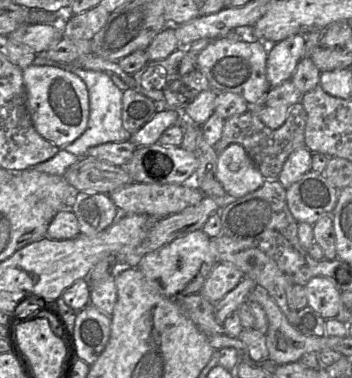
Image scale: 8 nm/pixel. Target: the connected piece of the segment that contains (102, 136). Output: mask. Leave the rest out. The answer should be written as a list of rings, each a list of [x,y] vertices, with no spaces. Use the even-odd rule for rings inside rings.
[[[37,56],[32,65],[53,66],[70,71],[79,76],[86,84],[89,93],[90,116],[84,133],[72,143],[64,146],[51,159],[39,163],[35,168],[41,172],[63,176],[66,170],[76,163],[80,157],[84,157],[87,151],[94,146],[108,142],[124,142],[130,139],[130,135],[122,123],[122,98],[123,92],[129,86],[117,75],[109,75],[106,72],[86,70],[73,66],[72,64],[54,61],[45,57]]]

